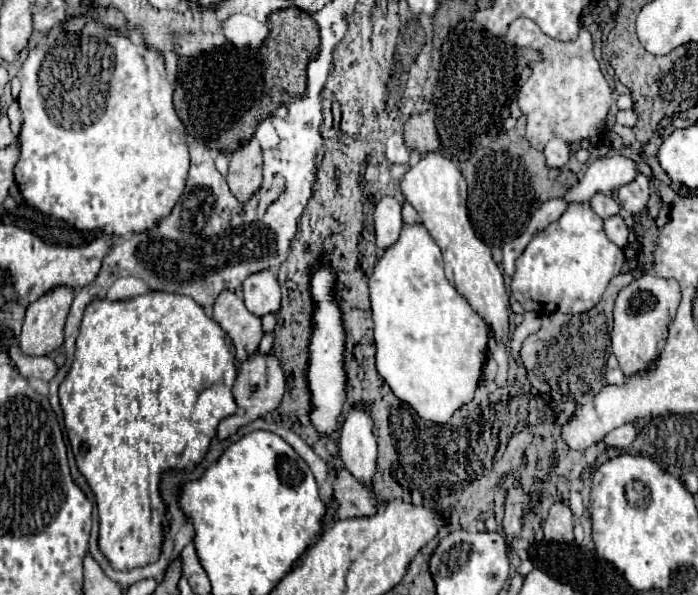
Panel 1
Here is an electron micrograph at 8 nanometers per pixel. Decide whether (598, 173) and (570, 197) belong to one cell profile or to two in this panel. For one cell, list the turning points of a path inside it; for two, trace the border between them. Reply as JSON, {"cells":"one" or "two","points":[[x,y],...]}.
{"cells":"one","points":[[587,187]]}

